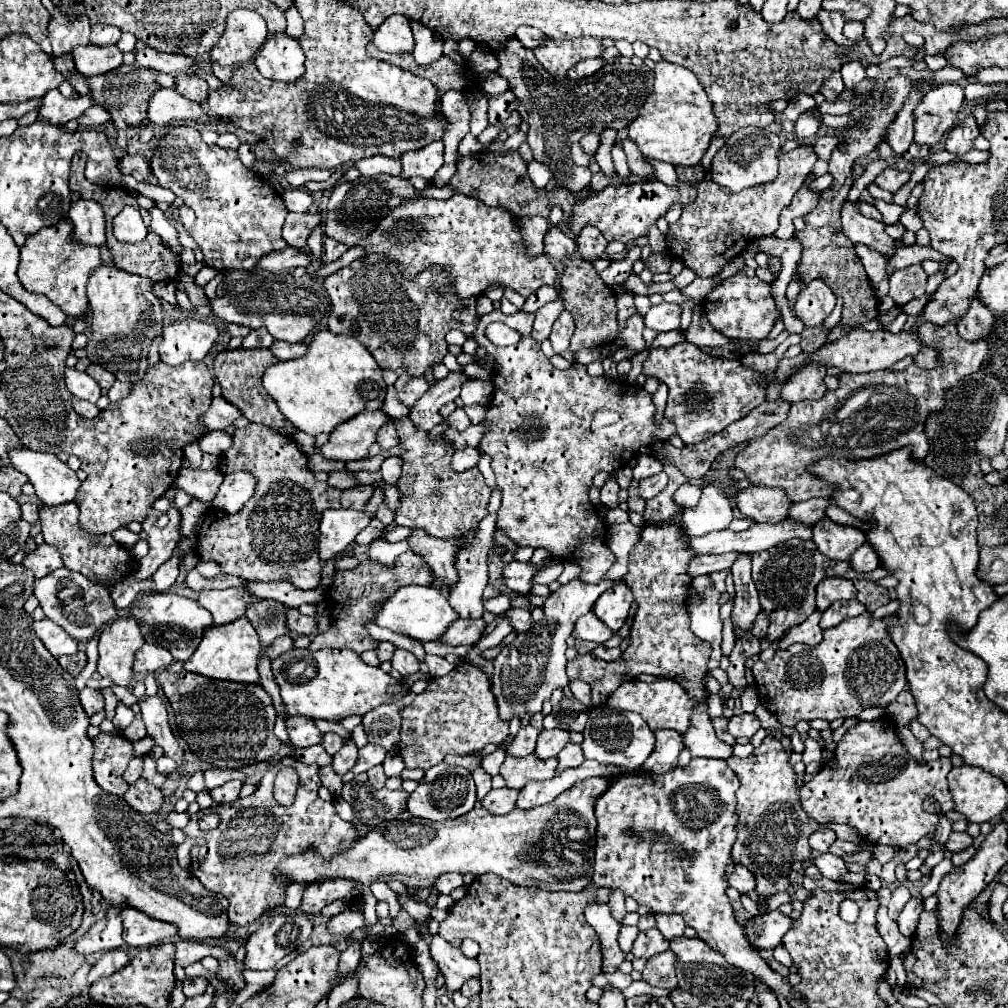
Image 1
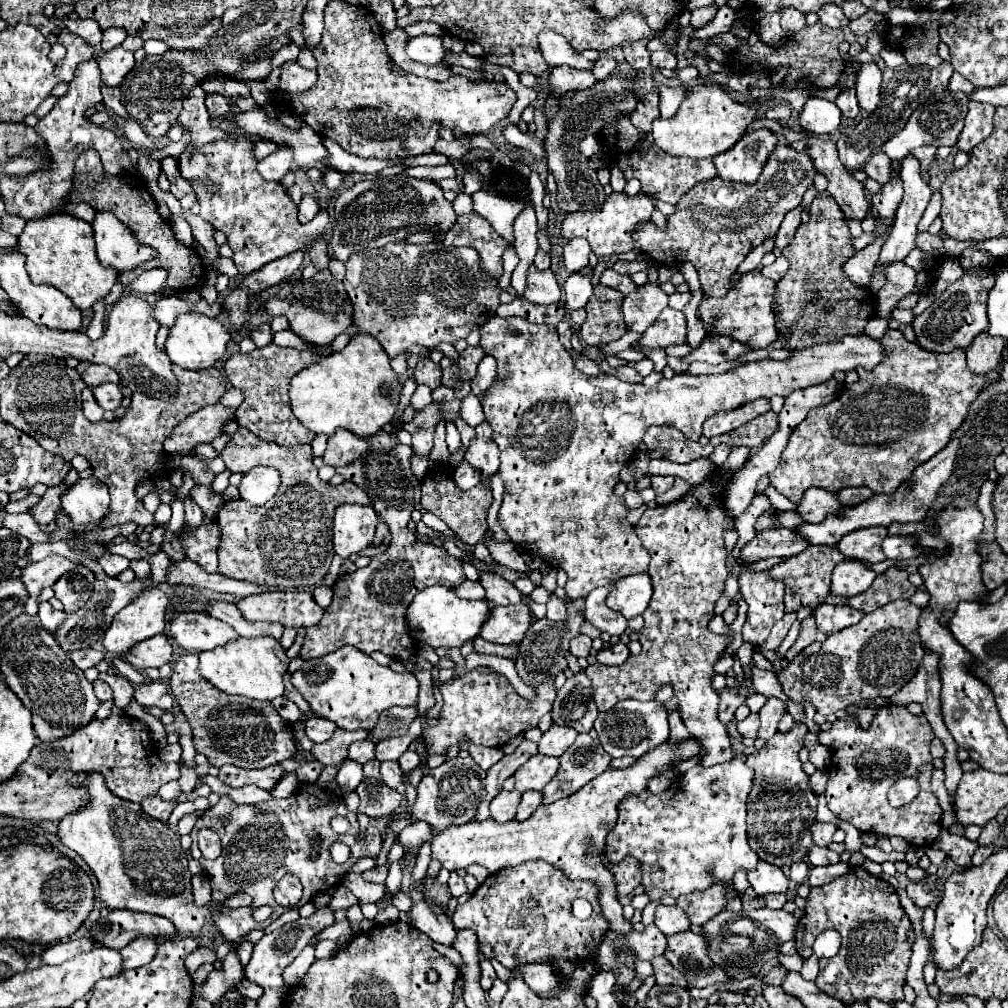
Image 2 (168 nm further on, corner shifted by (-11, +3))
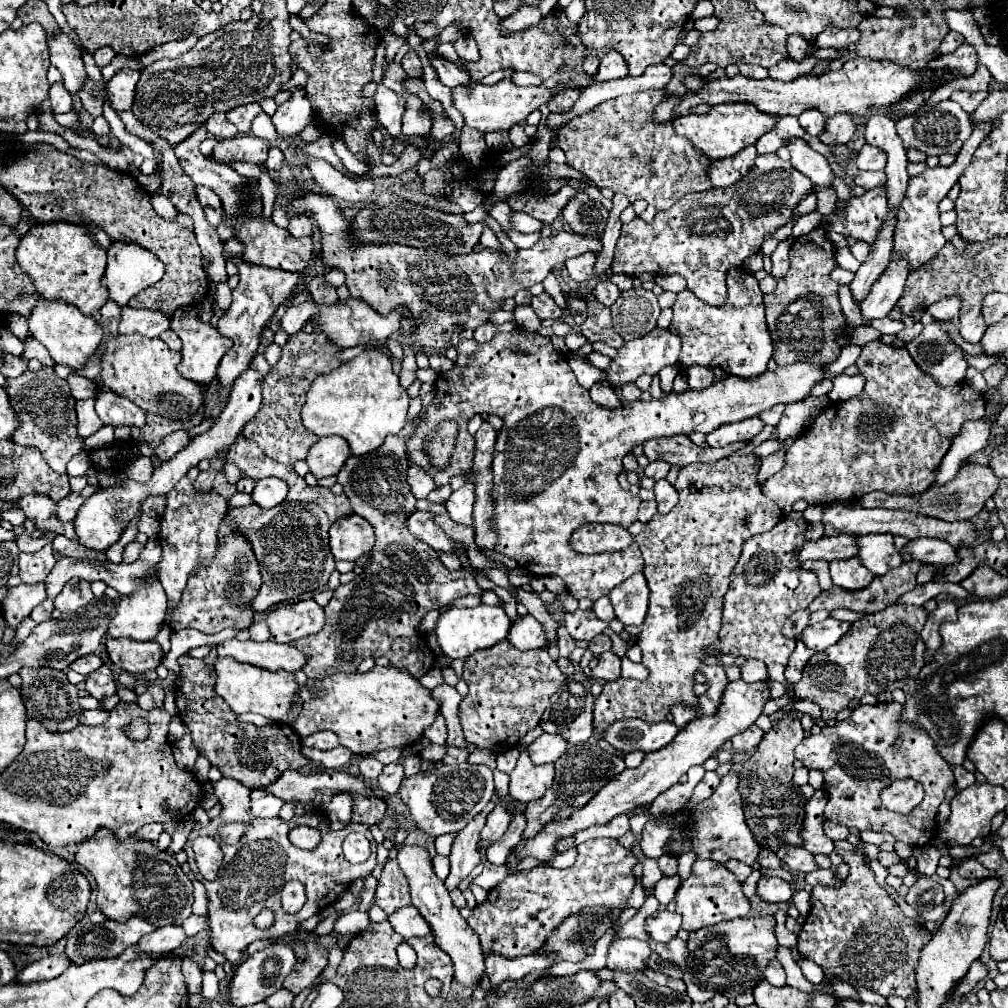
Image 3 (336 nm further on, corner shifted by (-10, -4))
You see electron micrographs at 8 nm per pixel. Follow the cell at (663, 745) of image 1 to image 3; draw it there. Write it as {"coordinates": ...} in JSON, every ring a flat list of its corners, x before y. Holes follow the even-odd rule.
{"coordinates":[[674,705,672,707,672,717,674,717,674,725,678,729,684,729,694,717,692,717,692,709,684,709,684,705]]}

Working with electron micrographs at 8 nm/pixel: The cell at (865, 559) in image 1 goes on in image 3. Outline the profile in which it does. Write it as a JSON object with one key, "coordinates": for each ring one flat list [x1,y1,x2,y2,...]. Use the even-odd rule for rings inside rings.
{"coordinates":[[914,539,908,541,902,551,910,553,912,559,922,563,952,565,958,561,956,549,948,541,940,541,940,539]]}

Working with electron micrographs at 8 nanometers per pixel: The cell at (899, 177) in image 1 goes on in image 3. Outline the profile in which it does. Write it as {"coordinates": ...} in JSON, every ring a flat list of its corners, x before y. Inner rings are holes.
{"coordinates":[[858,171,854,175,854,183,864,187,864,189,876,189,884,187,886,183,886,173,884,171]]}

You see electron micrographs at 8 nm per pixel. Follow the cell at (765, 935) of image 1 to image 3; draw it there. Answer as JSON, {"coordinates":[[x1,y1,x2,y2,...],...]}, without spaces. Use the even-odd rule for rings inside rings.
{"coordinates":[[770,915,744,917,716,923,692,931,688,937,688,971,684,973,686,993,694,1003,706,1003,716,993,734,999,740,993,752,993,754,987,764,979,764,969,776,959,778,941,774,935,776,919]]}

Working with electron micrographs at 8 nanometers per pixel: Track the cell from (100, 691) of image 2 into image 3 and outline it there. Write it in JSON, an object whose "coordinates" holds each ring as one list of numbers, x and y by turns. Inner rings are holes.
{"coordinates":[[102,665,94,673,90,673,86,677,86,691,96,699,112,697,116,693,116,679,114,679,112,671,106,665]]}

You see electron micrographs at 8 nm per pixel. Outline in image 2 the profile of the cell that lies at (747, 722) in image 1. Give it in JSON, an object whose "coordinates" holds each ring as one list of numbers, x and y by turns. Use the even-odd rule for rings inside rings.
{"coordinates":[[749,714,743,722,737,724,737,732,743,738,755,738,757,730,759,730,759,714]]}

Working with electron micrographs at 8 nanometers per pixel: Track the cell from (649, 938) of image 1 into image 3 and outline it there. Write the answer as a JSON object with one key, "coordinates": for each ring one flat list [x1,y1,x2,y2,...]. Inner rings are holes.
{"coordinates":[[614,939,608,947,608,969,622,973,644,971,646,959,650,957,650,947,640,939]]}

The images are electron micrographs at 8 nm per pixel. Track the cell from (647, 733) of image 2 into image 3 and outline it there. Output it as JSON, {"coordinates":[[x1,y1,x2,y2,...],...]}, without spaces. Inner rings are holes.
{"coordinates":[[640,717,614,721,608,725,606,731,602,731,602,737,618,751,632,753,632,751,658,751,664,745,668,745,678,733,678,727,670,723,668,719,658,723,648,723]]}

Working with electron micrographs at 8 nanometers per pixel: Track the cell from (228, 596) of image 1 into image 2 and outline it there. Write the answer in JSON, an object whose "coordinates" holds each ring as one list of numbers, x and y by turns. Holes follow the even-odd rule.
{"coordinates":[[275,590,247,596,237,602,237,608,249,622,279,622,283,628,295,630,315,626,323,616,323,608,315,602,311,590]]}

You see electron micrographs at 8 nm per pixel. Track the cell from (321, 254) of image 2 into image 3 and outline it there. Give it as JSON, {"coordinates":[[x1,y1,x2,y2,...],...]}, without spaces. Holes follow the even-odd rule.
{"coordinates":[[314,275,308,283,308,289,312,293,312,299,316,303,326,303,326,305,332,305,338,301,338,295,336,295,336,289,332,285,326,283,326,277,324,275]]}

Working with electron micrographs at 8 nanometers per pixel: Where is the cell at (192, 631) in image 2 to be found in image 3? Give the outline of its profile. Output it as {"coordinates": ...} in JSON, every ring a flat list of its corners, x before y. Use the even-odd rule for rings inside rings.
{"coordinates":[[226,639,218,645,218,655,220,657,234,657,240,663,250,663,250,665,260,665,264,669,286,669,286,671,300,671,304,665,304,655,290,645,280,645,272,641,256,643,252,639,248,641,238,641,238,639]]}

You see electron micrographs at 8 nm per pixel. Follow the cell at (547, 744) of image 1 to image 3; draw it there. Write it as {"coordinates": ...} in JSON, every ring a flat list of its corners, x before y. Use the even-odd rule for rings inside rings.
{"coordinates":[[544,733,528,747,528,753,530,753,530,759,534,765,544,765,544,763,558,761,566,753,568,745,570,743,564,737]]}

